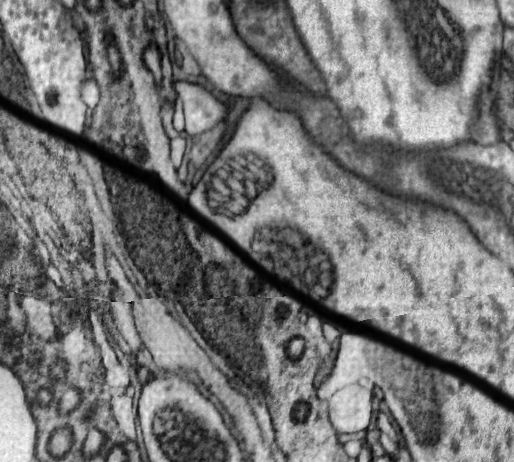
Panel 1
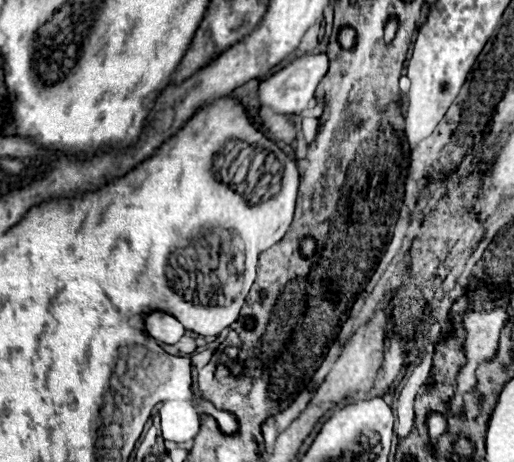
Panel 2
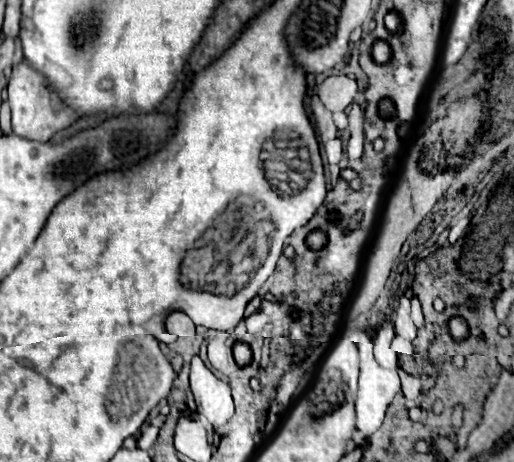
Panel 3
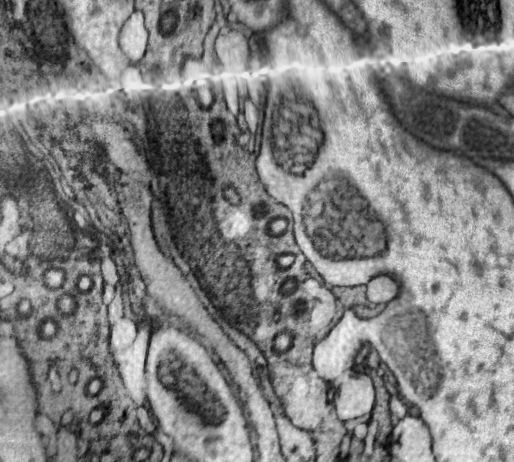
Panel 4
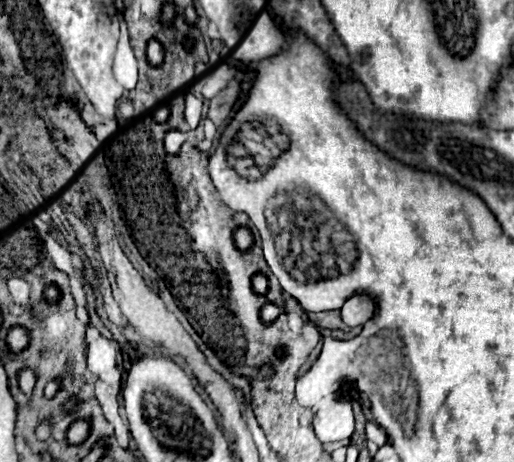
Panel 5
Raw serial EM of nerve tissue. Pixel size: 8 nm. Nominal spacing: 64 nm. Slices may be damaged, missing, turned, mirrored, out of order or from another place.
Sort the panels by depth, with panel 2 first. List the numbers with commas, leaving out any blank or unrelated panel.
2, 1, 5, 4, 3

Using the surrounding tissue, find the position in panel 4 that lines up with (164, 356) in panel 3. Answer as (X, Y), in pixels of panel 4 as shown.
(380, 317)

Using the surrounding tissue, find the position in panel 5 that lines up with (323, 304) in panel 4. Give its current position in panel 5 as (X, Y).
(304, 333)

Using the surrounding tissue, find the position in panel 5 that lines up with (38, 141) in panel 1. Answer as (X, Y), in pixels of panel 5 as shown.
(56, 149)

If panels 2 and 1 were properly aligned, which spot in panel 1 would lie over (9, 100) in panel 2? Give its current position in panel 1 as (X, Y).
(488, 105)

